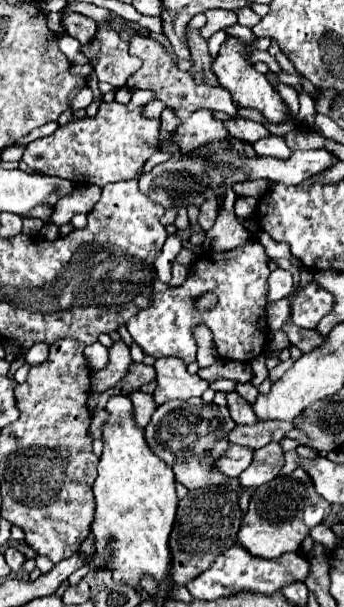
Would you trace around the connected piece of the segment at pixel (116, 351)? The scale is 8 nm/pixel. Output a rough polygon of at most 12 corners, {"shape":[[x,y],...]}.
{"shape":[[122,340],[108,350],[108,364],[90,376],[94,392],[106,392],[128,372],[130,350]]}

